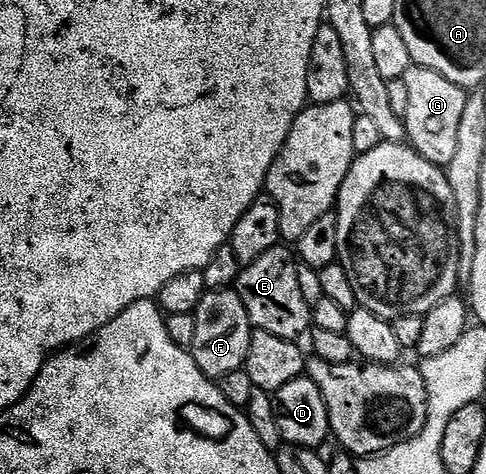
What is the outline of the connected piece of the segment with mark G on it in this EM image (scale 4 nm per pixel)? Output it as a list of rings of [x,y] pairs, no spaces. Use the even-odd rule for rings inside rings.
[[[412,66],[402,79],[409,93],[409,107],[402,116],[407,128],[406,143],[421,154],[421,158],[446,169],[457,150],[457,134],[469,95],[468,89],[449,82],[449,78],[437,74],[437,70],[418,66]]]

